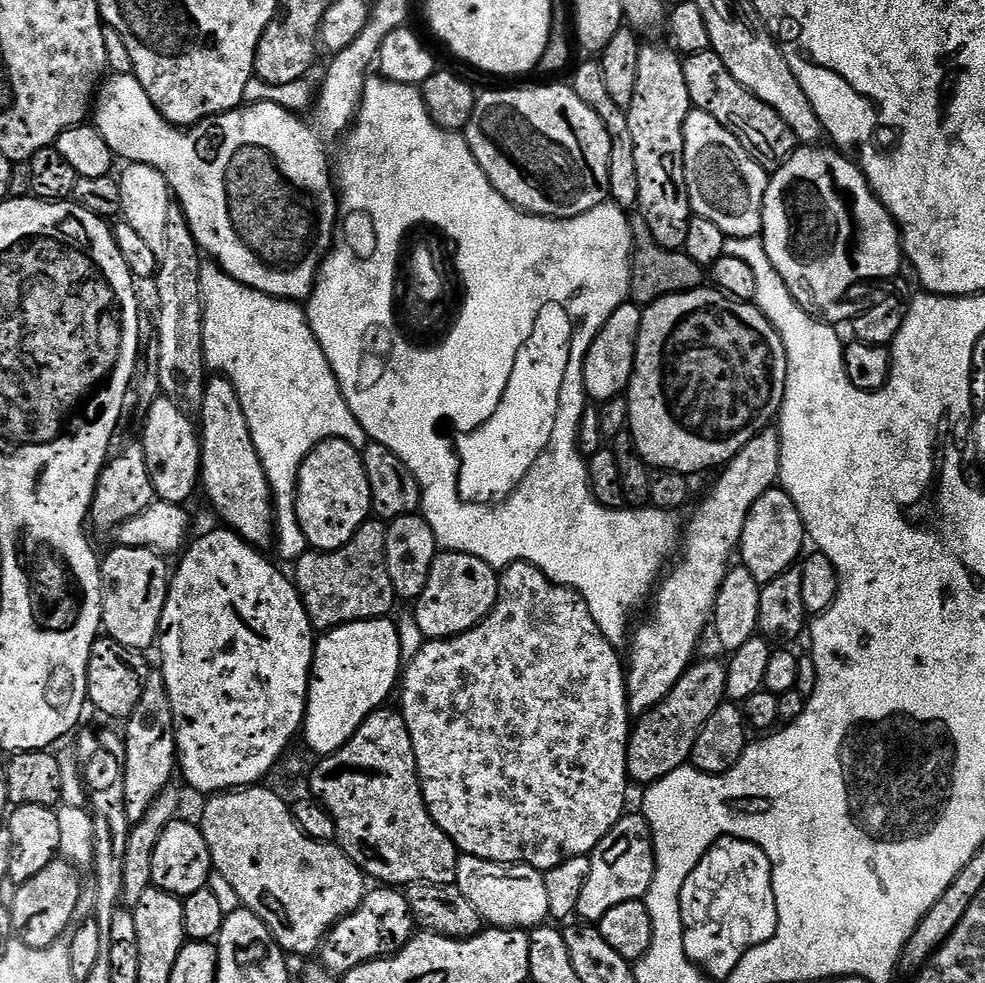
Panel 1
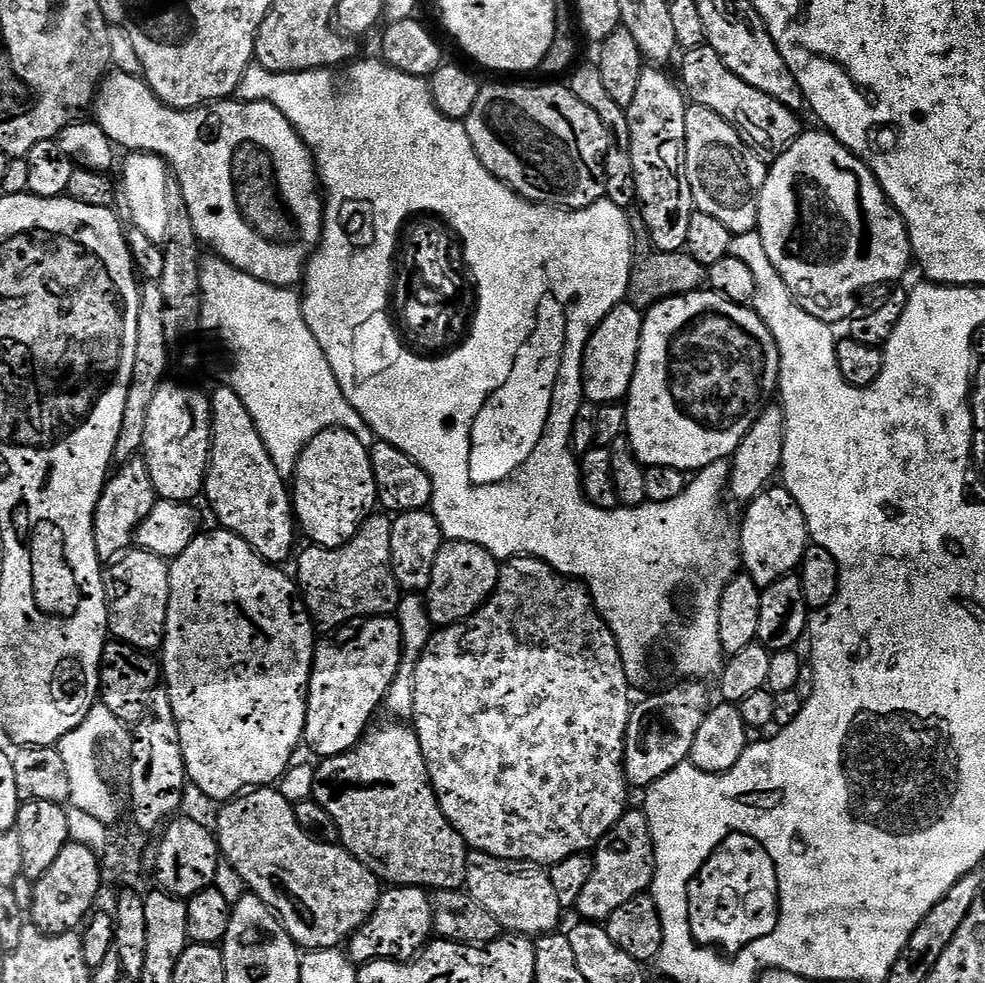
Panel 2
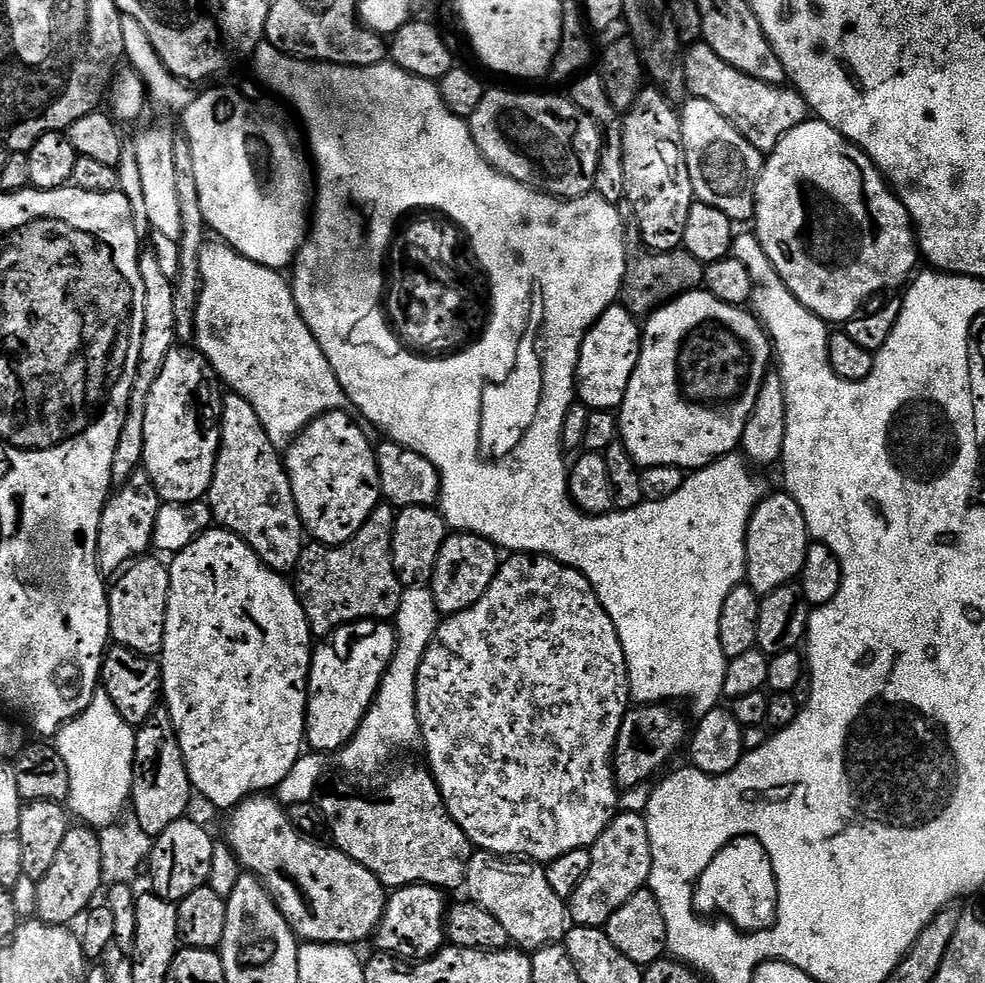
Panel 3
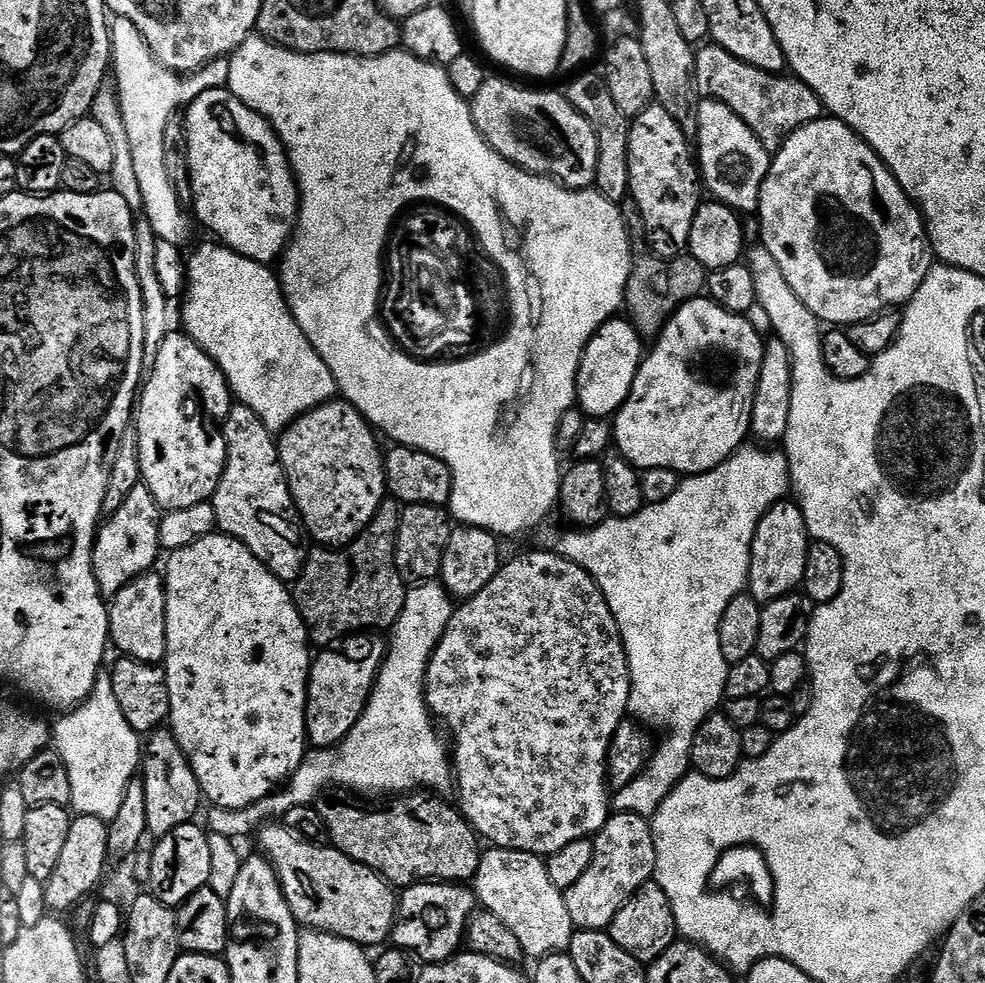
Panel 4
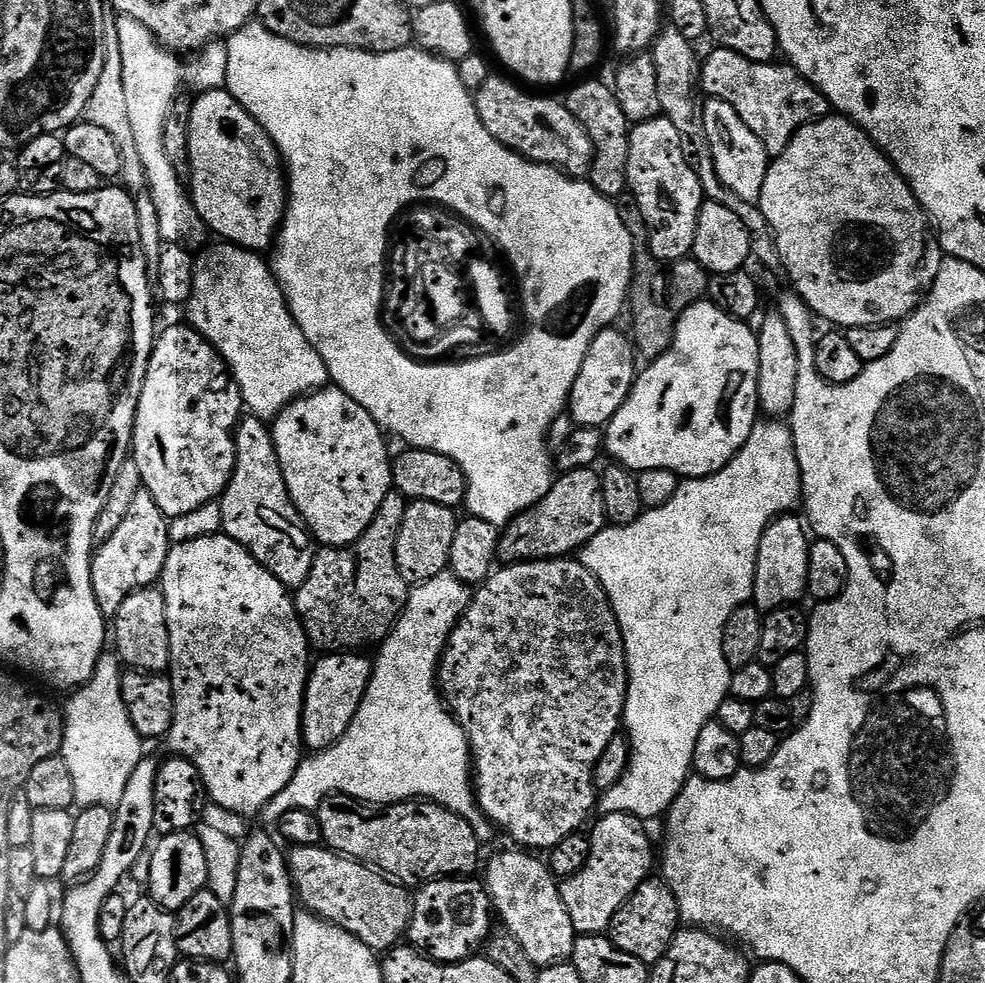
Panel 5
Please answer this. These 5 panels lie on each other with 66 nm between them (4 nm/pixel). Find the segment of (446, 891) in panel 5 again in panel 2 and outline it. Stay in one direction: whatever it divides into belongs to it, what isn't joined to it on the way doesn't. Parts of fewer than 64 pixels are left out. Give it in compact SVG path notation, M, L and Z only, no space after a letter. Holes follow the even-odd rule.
M392 886L387 890L381 891L380 900L376 904L376 908L372 912L372 916L368 919L364 925L356 931L353 936L349 936L346 941L346 955L353 964L357 966L363 966L368 964L372 960L399 960L401 962L406 960L415 960L418 953L433 939L434 929L432 927L432 901L429 893L422 888L414 888L411 886Z

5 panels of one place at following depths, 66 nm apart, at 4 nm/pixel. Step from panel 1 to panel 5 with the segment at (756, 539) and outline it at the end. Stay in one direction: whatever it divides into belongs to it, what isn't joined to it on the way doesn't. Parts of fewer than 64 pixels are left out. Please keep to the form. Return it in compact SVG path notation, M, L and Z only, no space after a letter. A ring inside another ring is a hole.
M796 514L777 516L762 534L762 542L758 546L751 599L751 603L755 604L761 613L767 614L779 608L795 605L800 599L805 599L808 591L810 536L806 531L805 521L797 516Z

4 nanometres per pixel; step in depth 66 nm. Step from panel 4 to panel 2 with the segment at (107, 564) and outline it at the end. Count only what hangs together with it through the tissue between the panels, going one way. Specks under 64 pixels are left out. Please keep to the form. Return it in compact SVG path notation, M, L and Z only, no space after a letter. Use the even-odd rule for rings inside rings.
M142 458L119 465L109 475L94 510L94 546L101 561L115 561L133 547L136 531L150 518L150 510L154 510L157 499L154 478L150 478L150 470Z

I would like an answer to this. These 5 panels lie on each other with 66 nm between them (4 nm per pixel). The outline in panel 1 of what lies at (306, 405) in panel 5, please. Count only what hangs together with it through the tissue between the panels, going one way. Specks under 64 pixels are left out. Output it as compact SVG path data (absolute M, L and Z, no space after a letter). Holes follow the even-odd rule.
M345 440L322 442L302 462L296 487L296 517L306 534L309 545L322 552L333 552L336 548L346 546L352 541L357 530L364 525L364 521L369 519L371 512L370 482L366 478L361 449Z

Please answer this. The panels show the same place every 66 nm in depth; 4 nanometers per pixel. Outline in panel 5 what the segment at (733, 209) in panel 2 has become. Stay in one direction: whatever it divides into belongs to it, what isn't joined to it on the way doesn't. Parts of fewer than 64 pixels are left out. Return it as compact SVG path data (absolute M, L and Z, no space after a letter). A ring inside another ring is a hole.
M709 99L703 105L706 138L710 142L710 150L714 158L714 170L718 170L718 178L726 190L738 194L738 198L759 201L760 191L766 182L770 157L762 142L752 133L750 126L738 118L734 106L721 100Z

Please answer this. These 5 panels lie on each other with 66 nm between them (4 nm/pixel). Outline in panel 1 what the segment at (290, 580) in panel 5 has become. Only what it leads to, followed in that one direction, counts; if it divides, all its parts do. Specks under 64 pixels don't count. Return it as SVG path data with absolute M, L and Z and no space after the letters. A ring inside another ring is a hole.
M219 374L209 379L198 409L200 434L200 479L202 492L208 495L212 508L225 520L227 527L257 550L271 549L276 535L276 510L272 487L262 458L250 438L242 402L229 380Z

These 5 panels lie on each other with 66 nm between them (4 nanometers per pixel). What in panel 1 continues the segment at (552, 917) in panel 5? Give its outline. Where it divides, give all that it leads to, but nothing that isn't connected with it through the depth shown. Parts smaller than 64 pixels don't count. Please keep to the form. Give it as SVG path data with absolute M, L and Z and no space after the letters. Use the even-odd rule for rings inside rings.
M461 855L458 866L456 867L455 885L462 890L462 894L466 894L466 899L472 903L474 910L478 910L478 914L484 920L485 925L494 928L531 930L541 927L549 919L550 898L546 895L544 873L525 864L490 862L482 858Z

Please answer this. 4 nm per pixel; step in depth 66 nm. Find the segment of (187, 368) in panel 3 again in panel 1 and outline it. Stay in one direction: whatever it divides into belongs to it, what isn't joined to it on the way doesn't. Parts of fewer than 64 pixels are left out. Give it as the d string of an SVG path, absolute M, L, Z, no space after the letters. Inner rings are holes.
M158 398L146 410L144 437L142 443L146 450L146 462L150 478L154 482L157 497L171 504L188 502L198 492L200 479L200 434L187 411L174 400Z

